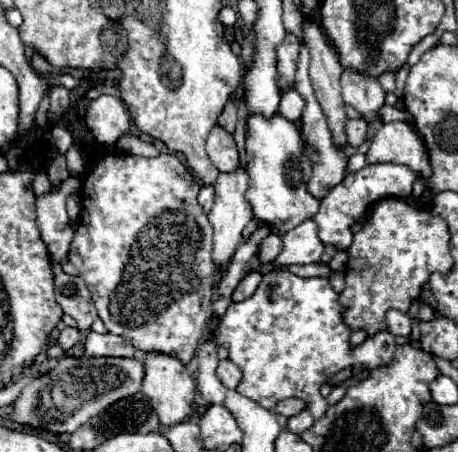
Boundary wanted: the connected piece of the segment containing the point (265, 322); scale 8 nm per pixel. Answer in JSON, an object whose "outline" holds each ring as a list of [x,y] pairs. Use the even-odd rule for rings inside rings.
{"outline":[[[286,268],[282,270],[274,270],[264,274],[262,284],[258,286],[256,294],[250,300],[238,302],[238,304],[230,304],[230,308],[226,310],[220,328],[218,328],[218,344],[224,346],[230,352],[230,360],[234,360],[234,364],[238,364],[238,368],[242,368],[242,382],[238,384],[236,392],[240,392],[242,396],[254,400],[256,404],[260,404],[262,408],[274,412],[276,404],[286,400],[286,398],[302,398],[308,402],[306,410],[298,416],[288,418],[286,430],[294,432],[294,434],[302,434],[306,428],[310,428],[310,424],[314,424],[328,408],[328,402],[320,396],[320,386],[338,370],[346,368],[346,366],[366,366],[368,370],[390,364],[392,356],[394,356],[394,334],[390,332],[380,332],[374,338],[364,340],[364,344],[360,344],[358,348],[352,350],[350,346],[350,328],[342,322],[342,314],[340,314],[340,304],[338,304],[338,294],[332,290],[328,278],[324,276],[316,276],[316,278],[300,278],[292,272],[288,272]]]}

